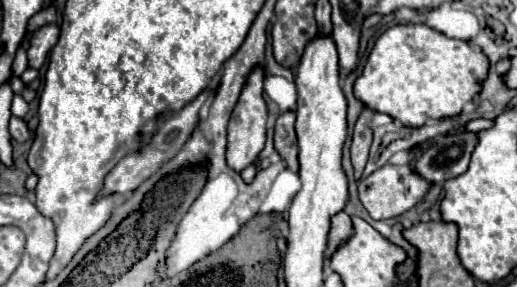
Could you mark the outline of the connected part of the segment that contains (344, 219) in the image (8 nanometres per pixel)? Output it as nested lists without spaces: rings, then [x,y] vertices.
[[[340,211],[340,213],[332,215],[332,219],[330,219],[330,231],[328,231],[328,247],[326,247],[326,253],[324,253],[324,271],[330,267],[332,253],[338,247],[346,245],[352,235],[354,235],[352,217],[346,211]]]

